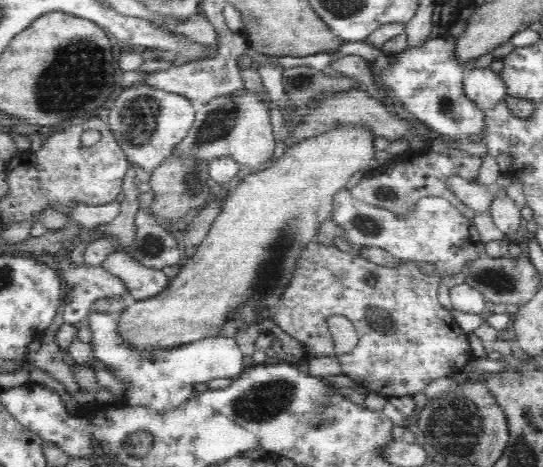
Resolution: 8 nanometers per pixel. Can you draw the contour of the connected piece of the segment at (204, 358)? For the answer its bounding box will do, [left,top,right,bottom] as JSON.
[86,312,246,413]

